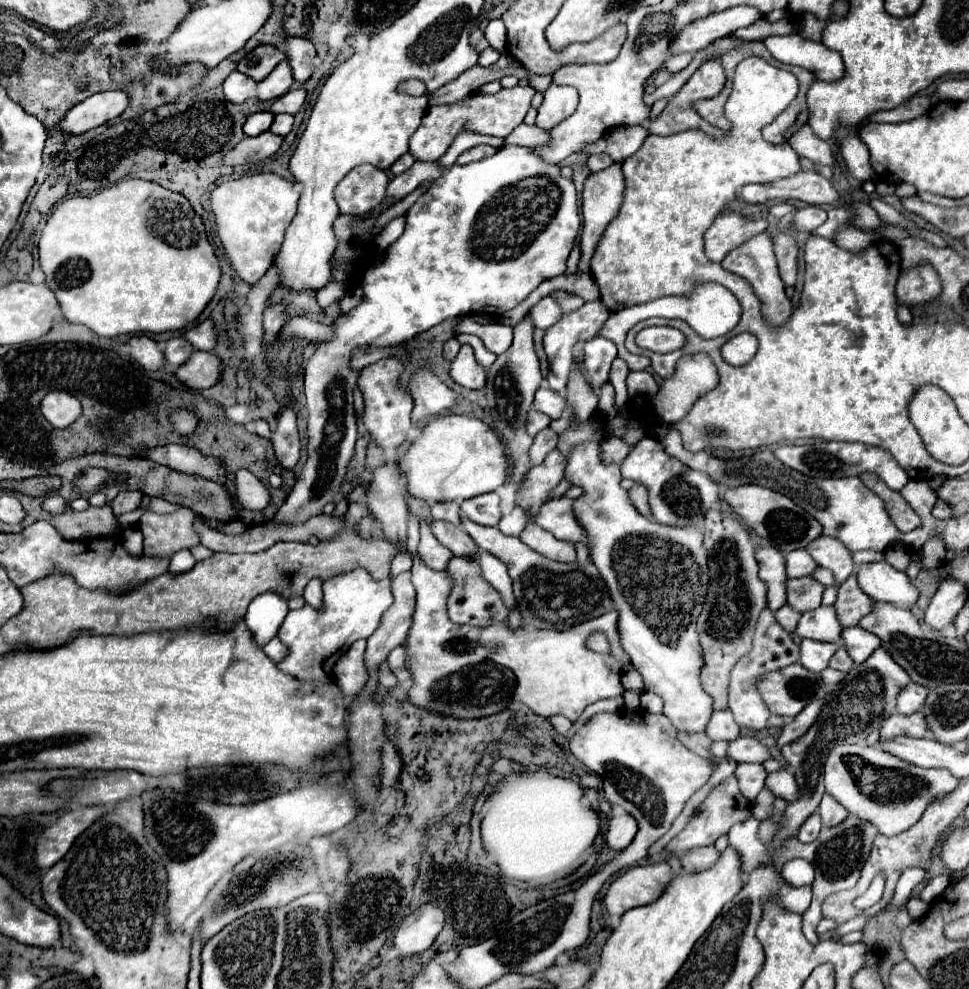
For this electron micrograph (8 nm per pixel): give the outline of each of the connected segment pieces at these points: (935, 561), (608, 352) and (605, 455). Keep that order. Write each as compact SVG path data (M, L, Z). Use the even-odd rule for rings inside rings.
M934 536L930 538L924 546L922 546L922 566L928 570L928 568L938 568L944 564L946 560L946 550L944 550L944 544L942 544L942 538Z
M594 336L584 342L584 368L590 378L590 384L600 390L604 382L608 382L610 364L616 358L616 344L602 336Z
M610 436L600 442L600 462L604 464L620 464L630 452L630 446L616 436Z

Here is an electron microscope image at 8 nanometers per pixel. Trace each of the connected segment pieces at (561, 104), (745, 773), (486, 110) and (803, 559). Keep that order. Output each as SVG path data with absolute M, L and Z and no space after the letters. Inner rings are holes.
M552 84L544 92L544 102L538 108L538 118L536 126L550 130L554 128L560 120L570 116L578 106L578 90L572 86L558 86Z
M738 764L734 776L740 784L740 792L752 802L764 788L764 780L768 774L762 764Z
M516 85L514 88L502 88L498 94L468 94L468 98L454 102L454 104L442 104L442 106L430 106L428 112L422 118L422 124L410 138L410 154L416 160L438 160L454 142L454 138L462 130L478 132L478 134L490 134L490 136L500 136L506 138L518 124L522 124L530 100L532 100L536 90L530 85Z
M792 550L792 554L786 556L788 578L810 576L814 570L816 570L816 562L812 562L812 556L806 550Z

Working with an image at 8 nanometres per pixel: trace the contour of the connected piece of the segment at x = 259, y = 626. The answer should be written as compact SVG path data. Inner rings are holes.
M264 592L250 602L244 620L250 632L256 636L258 646L264 646L270 638L276 636L286 612L288 602L276 592Z

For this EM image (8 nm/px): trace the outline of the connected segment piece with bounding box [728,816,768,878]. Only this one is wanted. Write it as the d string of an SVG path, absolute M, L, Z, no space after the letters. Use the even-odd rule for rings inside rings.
M748 816L744 822L738 822L736 826L732 826L728 836L730 836L730 846L736 848L742 858L744 878L748 876L750 870L754 870L756 866L760 866L762 862L768 860L768 850L758 840L756 816Z

